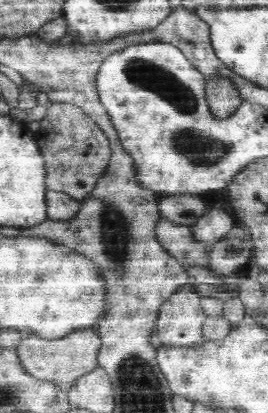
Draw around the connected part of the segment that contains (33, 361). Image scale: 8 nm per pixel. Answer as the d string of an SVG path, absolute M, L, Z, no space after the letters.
M90 326L67 333L54 340L36 333L26 333L17 351L26 370L32 376L47 382L54 382L66 390L80 376L99 367L98 356L102 349L102 337L93 326Z

